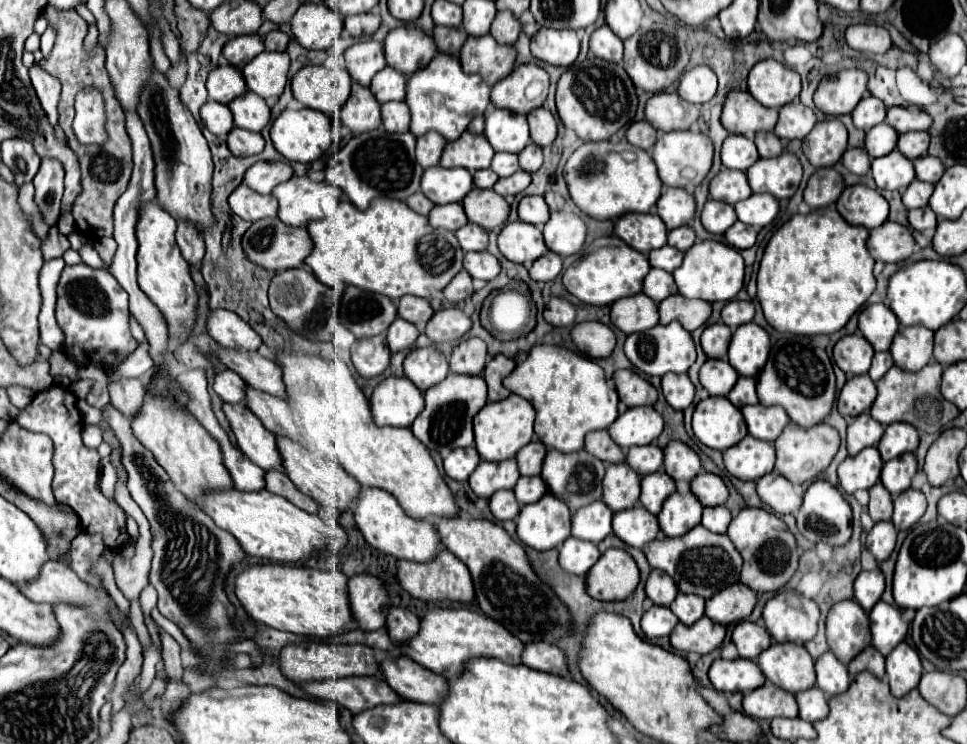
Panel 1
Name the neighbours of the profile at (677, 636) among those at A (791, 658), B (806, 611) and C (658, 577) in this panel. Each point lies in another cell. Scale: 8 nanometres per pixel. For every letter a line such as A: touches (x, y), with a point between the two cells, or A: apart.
A: apart
B: apart
C: apart

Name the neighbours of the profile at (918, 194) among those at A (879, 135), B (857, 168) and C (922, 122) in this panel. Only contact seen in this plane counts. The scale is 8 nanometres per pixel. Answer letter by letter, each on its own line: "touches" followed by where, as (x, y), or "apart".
A: apart
B: apart
C: apart

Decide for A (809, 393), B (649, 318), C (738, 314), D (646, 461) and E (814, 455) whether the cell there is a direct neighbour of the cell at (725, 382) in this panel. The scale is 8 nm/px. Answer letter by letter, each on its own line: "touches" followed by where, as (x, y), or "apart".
A: apart
B: apart
C: apart
D: apart
E: apart

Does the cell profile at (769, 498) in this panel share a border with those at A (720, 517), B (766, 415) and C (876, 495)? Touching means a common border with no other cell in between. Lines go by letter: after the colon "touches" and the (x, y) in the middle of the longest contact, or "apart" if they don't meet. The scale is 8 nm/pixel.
A: apart
B: apart
C: apart

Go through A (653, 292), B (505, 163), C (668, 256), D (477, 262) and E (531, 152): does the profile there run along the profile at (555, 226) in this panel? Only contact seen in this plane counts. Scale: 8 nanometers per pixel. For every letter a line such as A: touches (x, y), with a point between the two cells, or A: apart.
A: apart
B: apart
C: apart
D: apart
E: apart

